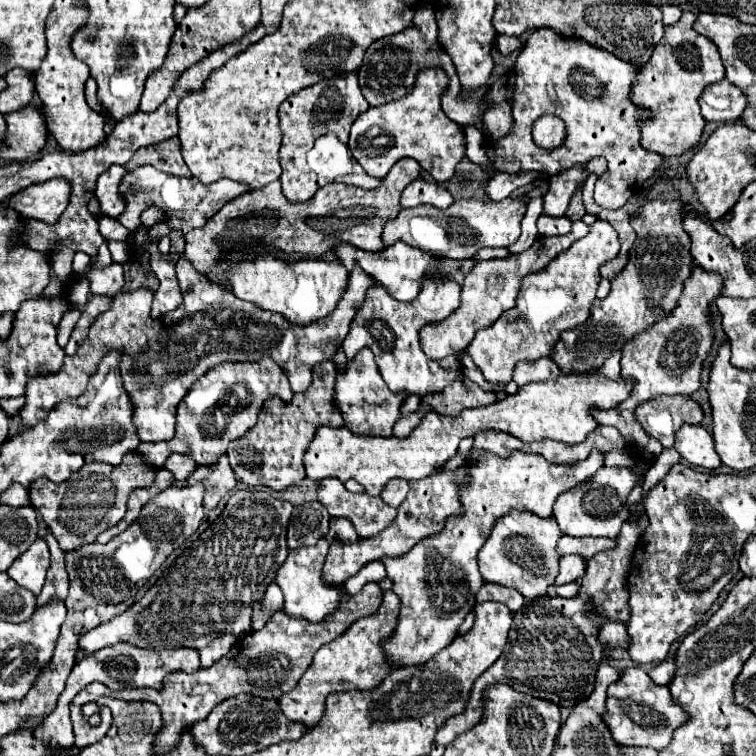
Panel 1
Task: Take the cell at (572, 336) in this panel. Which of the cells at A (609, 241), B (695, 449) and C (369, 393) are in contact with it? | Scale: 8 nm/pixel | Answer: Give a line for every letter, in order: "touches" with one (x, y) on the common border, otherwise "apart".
A: touches (571, 328)
B: apart
C: apart

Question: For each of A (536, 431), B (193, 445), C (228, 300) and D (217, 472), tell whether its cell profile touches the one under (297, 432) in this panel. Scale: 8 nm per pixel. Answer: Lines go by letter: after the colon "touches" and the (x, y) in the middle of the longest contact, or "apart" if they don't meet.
A: touches (312, 439)
B: touches (257, 417)
C: touches (311, 375)
D: touches (232, 469)

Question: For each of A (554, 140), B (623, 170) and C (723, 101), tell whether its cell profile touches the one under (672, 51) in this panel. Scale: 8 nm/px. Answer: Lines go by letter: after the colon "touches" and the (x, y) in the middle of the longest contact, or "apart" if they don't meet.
A: apart
B: touches (642, 146)
C: touches (700, 96)

